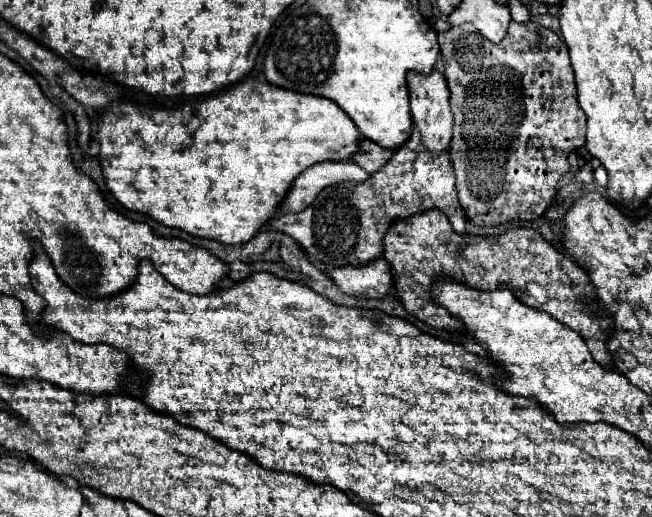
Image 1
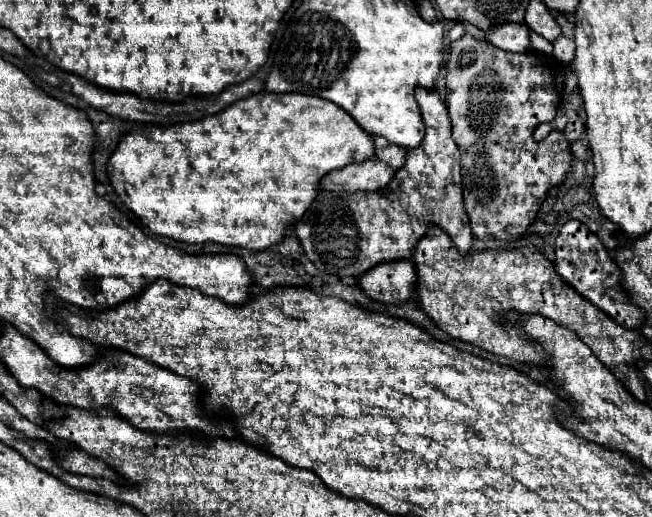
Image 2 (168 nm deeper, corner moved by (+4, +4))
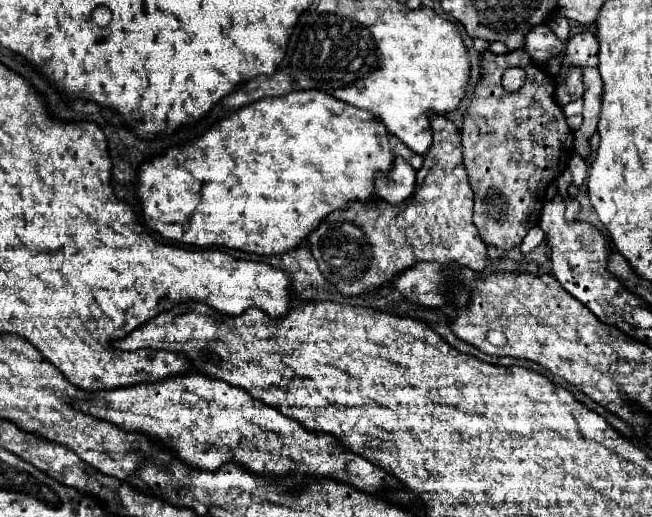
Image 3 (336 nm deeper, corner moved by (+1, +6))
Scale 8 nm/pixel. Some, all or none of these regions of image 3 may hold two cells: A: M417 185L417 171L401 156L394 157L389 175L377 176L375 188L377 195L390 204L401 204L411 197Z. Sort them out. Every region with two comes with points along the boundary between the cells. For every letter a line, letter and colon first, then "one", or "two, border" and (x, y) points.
A: one

